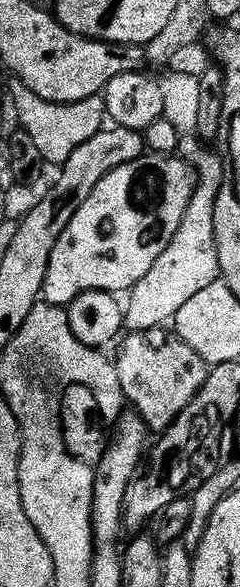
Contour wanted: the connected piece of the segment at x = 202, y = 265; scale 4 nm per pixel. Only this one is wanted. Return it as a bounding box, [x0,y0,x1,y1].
[124,213,219,332]

